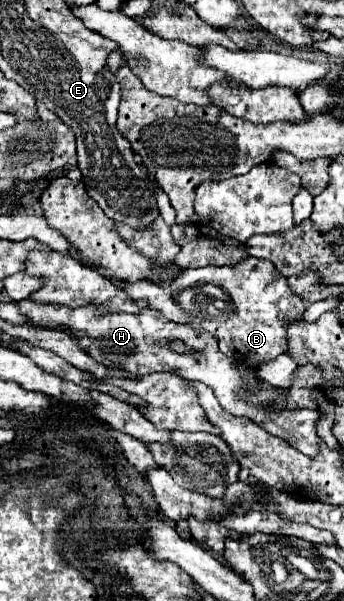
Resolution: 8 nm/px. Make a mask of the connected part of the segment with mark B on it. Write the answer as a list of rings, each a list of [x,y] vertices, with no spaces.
[[[247,257],[243,259],[243,263],[235,263],[227,267],[209,265],[199,269],[185,269],[181,271],[179,279],[175,279],[167,287],[157,287],[147,281],[119,283],[119,287],[125,289],[127,295],[131,295],[131,299],[147,299],[151,309],[161,311],[169,321],[191,325],[197,333],[207,331],[215,335],[219,341],[219,349],[227,357],[237,359],[247,367],[259,367],[261,363],[273,361],[277,355],[287,353],[287,325],[291,323],[291,319],[295,319],[295,315],[303,315],[305,311],[303,299],[299,299],[299,295],[291,291],[291,287],[287,285],[287,279],[275,271],[275,265],[267,259],[255,259],[255,257]]]

